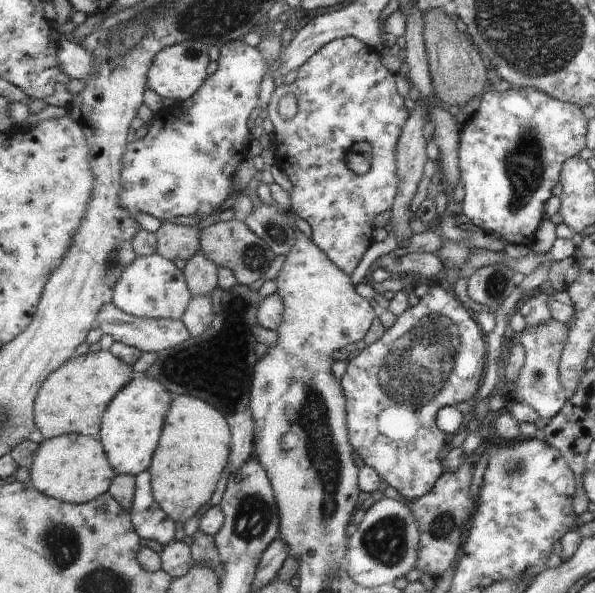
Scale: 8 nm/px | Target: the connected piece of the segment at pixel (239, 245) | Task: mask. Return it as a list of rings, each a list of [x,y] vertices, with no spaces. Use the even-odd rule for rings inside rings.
[[[236,219],[218,221],[203,228],[200,232],[200,252],[218,267],[229,268],[236,280],[247,286],[253,286],[259,278],[263,279],[276,257],[273,249],[247,223]]]

